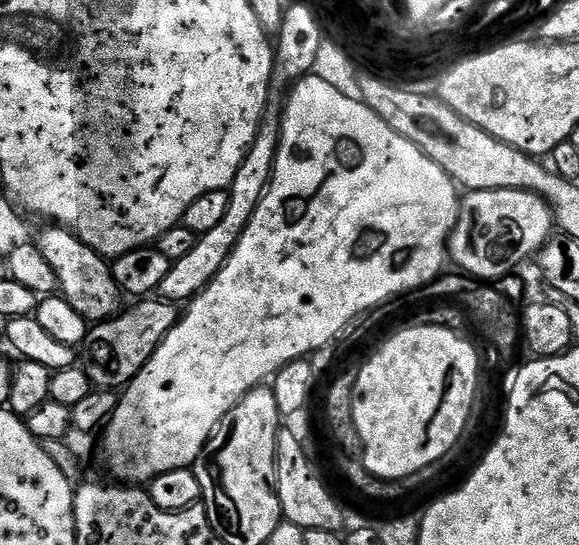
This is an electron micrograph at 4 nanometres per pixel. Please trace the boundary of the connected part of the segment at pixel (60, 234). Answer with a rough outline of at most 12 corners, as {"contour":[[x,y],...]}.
{"contour":[[67,228],[37,246],[58,291],[88,322],[112,319],[121,293],[111,264]]}

